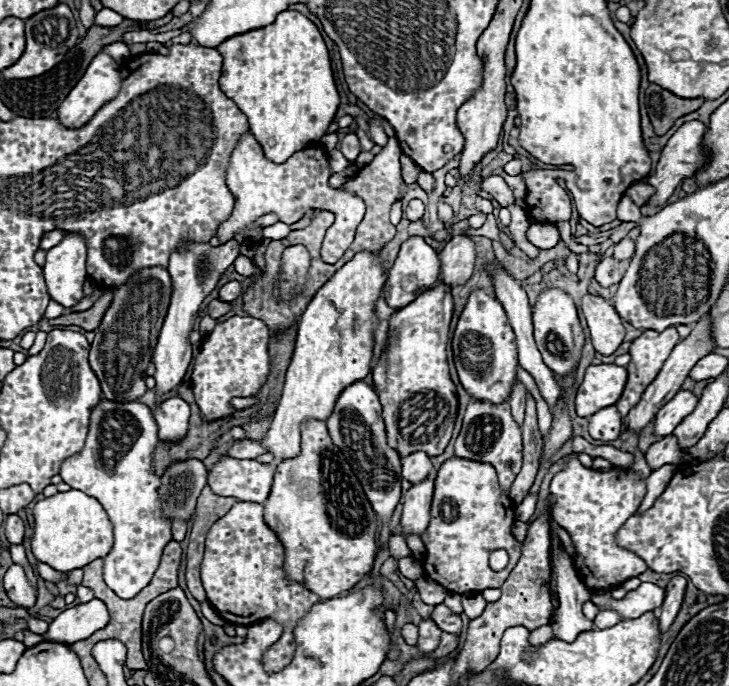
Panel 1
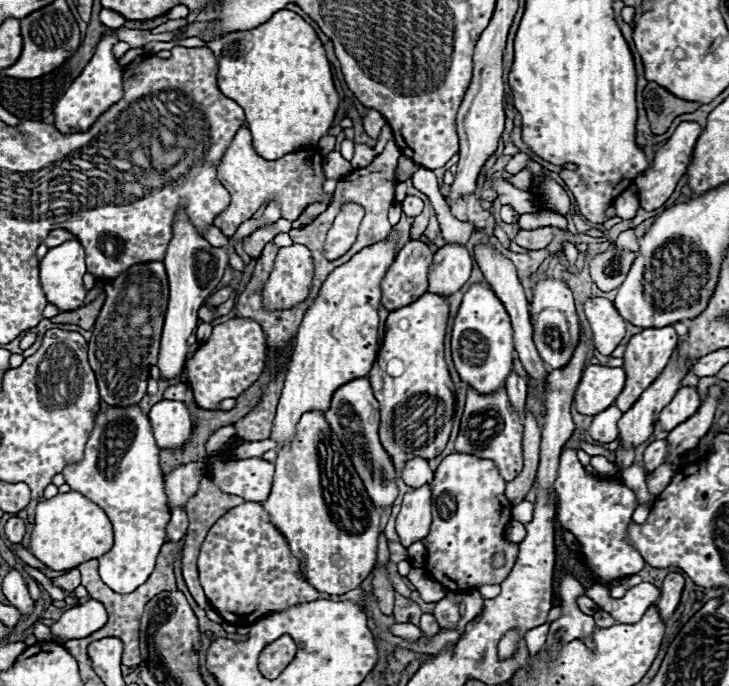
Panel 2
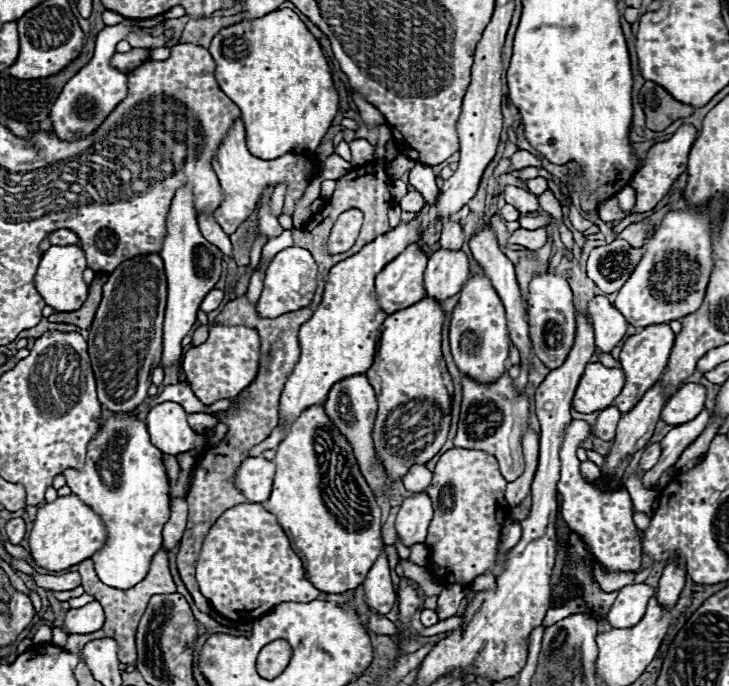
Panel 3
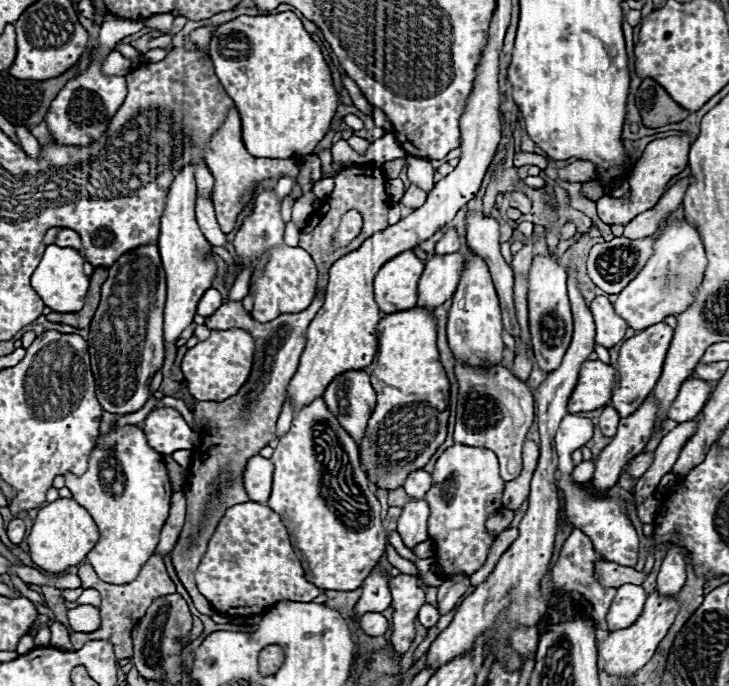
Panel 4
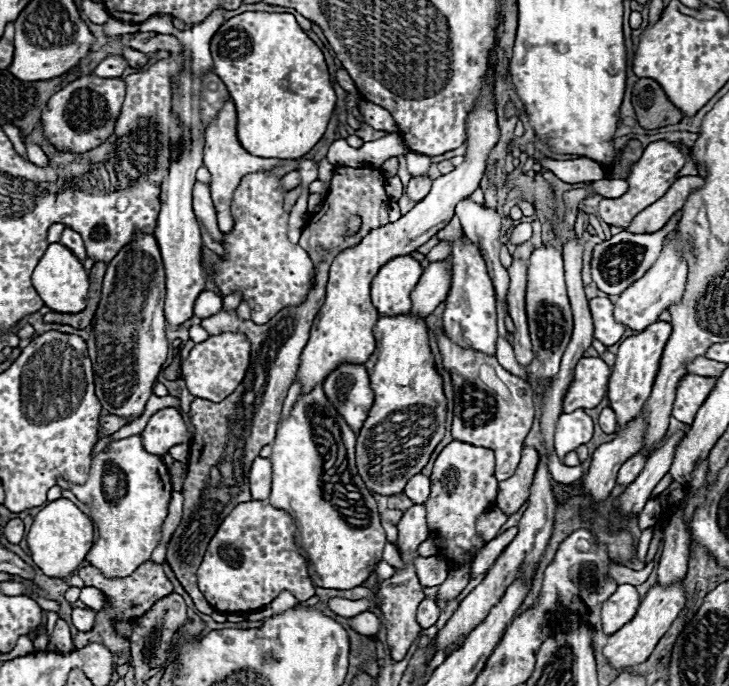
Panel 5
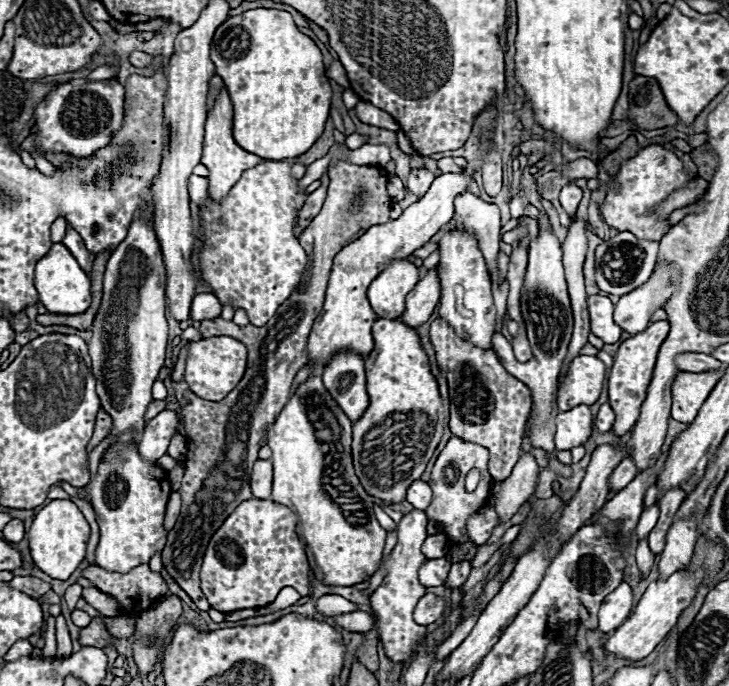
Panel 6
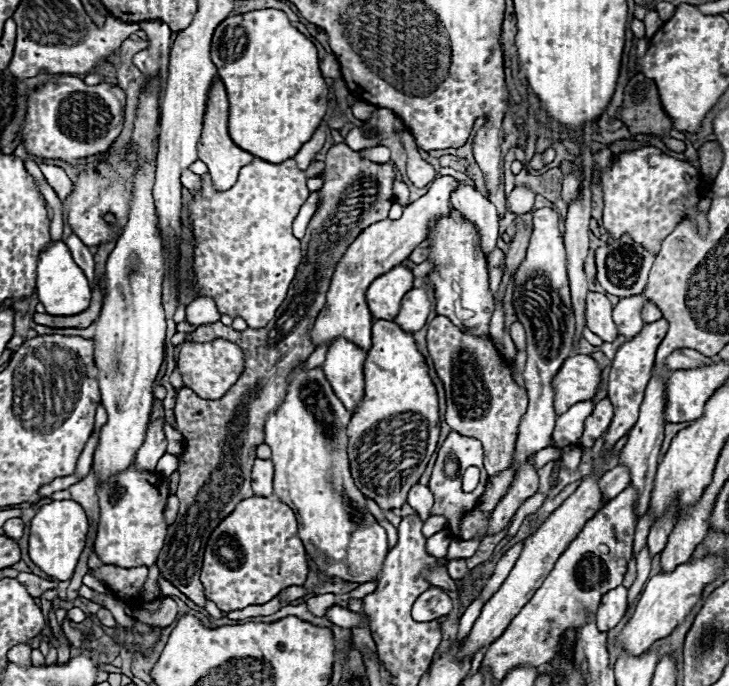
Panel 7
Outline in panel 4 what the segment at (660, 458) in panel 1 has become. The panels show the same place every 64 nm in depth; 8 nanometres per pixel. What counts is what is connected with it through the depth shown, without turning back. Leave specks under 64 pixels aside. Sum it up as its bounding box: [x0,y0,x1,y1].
[622,452,652,480]

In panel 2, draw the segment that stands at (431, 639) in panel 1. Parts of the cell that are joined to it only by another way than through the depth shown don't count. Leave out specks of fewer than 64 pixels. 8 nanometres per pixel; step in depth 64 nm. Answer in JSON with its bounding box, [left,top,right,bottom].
[420,614,438,638]

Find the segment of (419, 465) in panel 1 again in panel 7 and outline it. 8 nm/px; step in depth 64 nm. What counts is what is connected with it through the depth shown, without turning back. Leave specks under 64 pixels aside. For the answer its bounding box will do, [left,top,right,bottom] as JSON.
[408,484,432,522]

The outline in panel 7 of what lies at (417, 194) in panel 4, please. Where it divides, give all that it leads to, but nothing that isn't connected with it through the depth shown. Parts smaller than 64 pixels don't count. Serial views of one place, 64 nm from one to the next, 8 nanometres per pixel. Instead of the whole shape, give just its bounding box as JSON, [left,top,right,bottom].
[408,148,436,186]

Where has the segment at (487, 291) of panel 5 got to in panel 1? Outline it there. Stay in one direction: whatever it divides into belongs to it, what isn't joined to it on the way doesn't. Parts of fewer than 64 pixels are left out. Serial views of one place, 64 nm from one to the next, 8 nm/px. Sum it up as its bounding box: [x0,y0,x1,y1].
[452,290,518,404]

